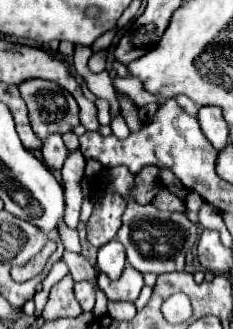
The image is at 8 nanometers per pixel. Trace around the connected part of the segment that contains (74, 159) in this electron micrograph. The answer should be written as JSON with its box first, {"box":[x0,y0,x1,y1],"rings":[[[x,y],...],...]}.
{"box":[61,152,85,228],"rings":[[[69,152],[65,166],[61,170],[63,186],[65,186],[65,202],[67,202],[67,224],[71,228],[77,228],[79,222],[79,210],[83,202],[81,194],[81,178],[85,176],[85,158],[81,152]]]}

